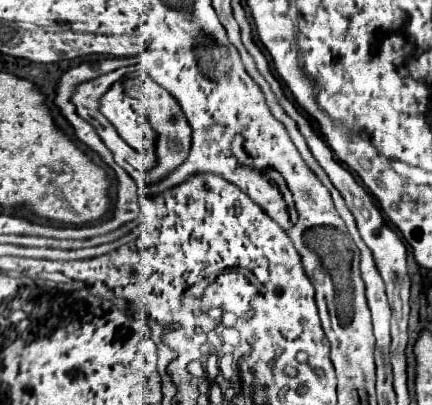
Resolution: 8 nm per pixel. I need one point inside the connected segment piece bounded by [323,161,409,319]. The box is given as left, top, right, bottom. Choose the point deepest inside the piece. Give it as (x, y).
(389, 253)

